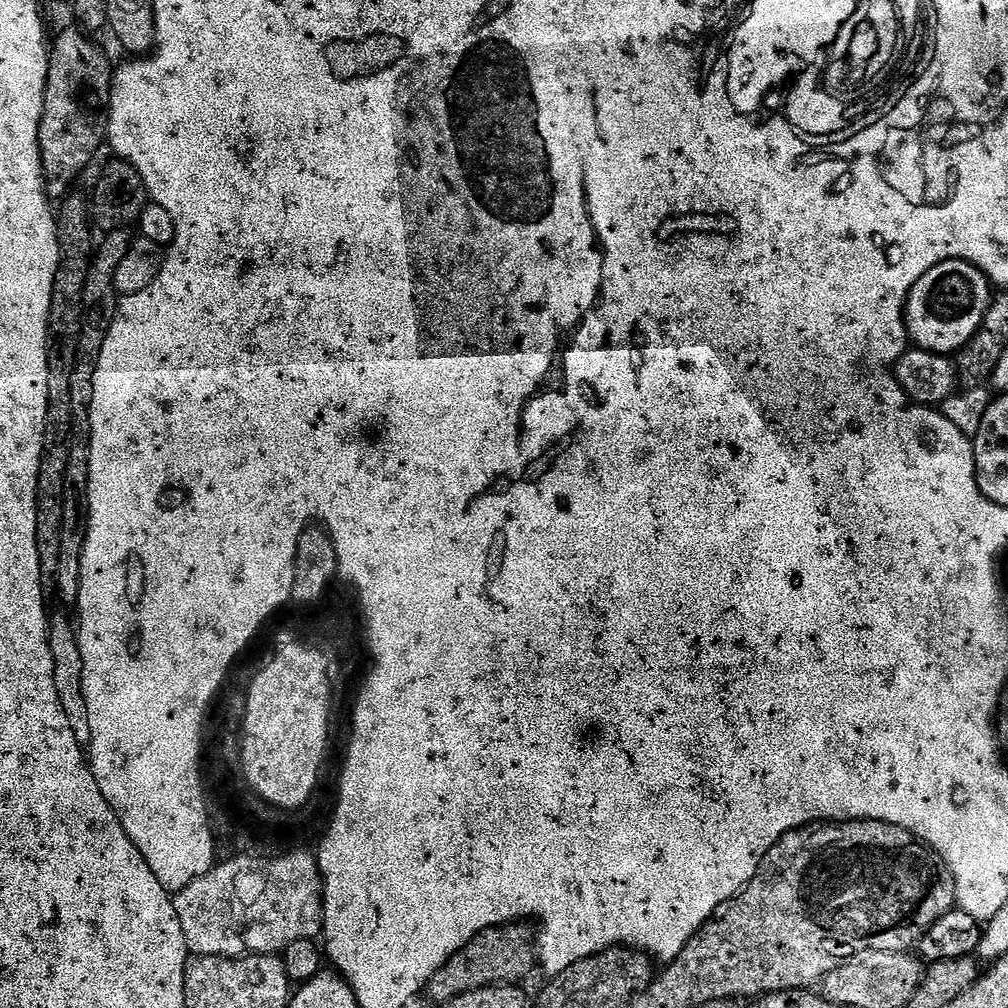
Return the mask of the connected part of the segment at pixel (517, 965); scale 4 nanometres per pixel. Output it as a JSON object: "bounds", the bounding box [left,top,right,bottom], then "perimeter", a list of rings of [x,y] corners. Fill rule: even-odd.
{"bounds":[426,922,538,1006],"perimeter":[[[513,922],[511,924],[502,924],[485,928],[478,933],[473,940],[467,941],[461,947],[460,951],[454,953],[450,959],[443,961],[437,967],[436,973],[428,981],[426,996],[432,1000],[437,1000],[437,1005],[443,1006],[446,1001],[458,998],[458,994],[466,994],[470,990],[479,988],[495,988],[498,984],[515,984],[519,985],[520,980],[524,980],[535,969],[538,964],[538,949],[536,947],[536,938],[533,929],[527,923]]]}

